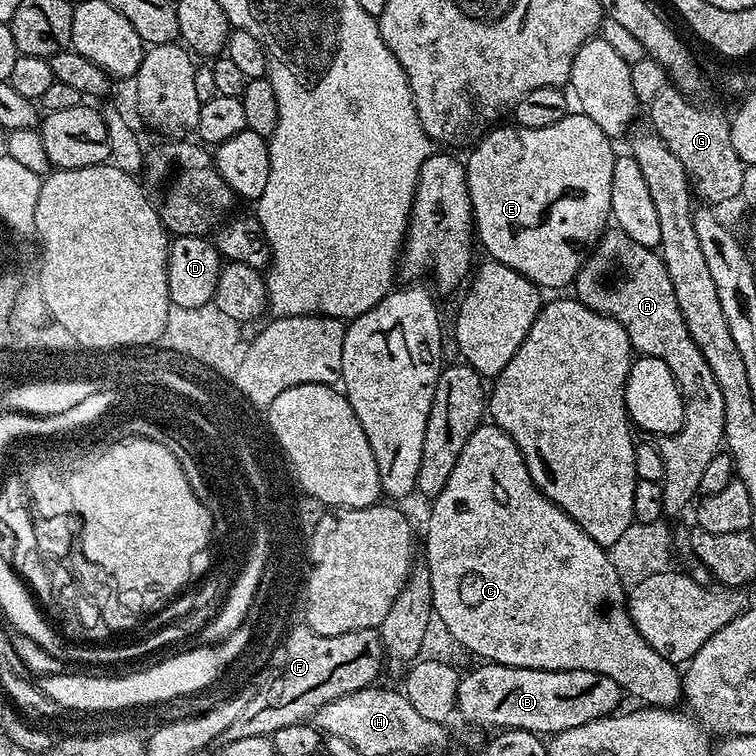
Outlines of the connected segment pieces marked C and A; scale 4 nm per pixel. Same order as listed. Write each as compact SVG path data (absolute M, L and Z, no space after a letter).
M491 422L481 423L480 427L476 428L470 434L470 438L466 438L466 446L462 446L462 454L458 454L458 462L454 462L454 471L451 472L450 478L446 478L446 486L442 486L442 490L431 501L432 513L428 516L428 533L424 536L424 552L428 555L426 567L429 572L429 580L432 583L433 592L433 613L437 621L441 620L444 623L444 628L461 644L464 648L469 648L476 656L481 656L479 659L484 662L491 662L494 664L505 664L506 666L514 666L515 668L537 668L538 670L550 670L557 672L558 670L590 670L598 674L606 674L606 678L614 678L614 682L618 682L620 687L624 689L629 697L633 696L636 702L644 706L651 706L654 708L676 708L682 700L682 672L675 664L671 664L666 658L662 658L662 654L655 652L651 646L646 642L646 638L642 638L642 634L634 626L634 622L628 613L628 605L626 603L626 584L621 576L615 572L614 566L611 565L610 558L607 551L598 542L594 542L594 538L587 536L580 527L574 523L570 517L565 514L559 506L554 502L550 502L543 496L541 492L534 486L534 482L530 478L530 472L526 470L526 462L524 455L518 450L516 443L509 438L509 436L498 427L498 425Z
M609 227L596 241L581 263L580 269L576 271L575 288L575 299L586 304L590 310L618 321L626 330L633 349L645 356L662 358L662 362L670 366L670 374L674 374L678 382L678 390L682 394L684 421L674 435L663 437L659 441L660 464L664 467L664 476L662 475L664 516L671 518L670 516L675 512L682 511L688 503L691 505L697 499L706 465L710 462L710 458L714 458L722 451L725 407L722 406L722 392L718 390L714 372L710 370L710 366L706 366L706 358L702 358L702 350L698 350L694 338L690 338L690 330L686 330L682 310L678 310L678 298L674 298L674 286L670 282L670 274L660 258L659 251L638 246L638 242L634 242L634 238L627 236L621 228Z

